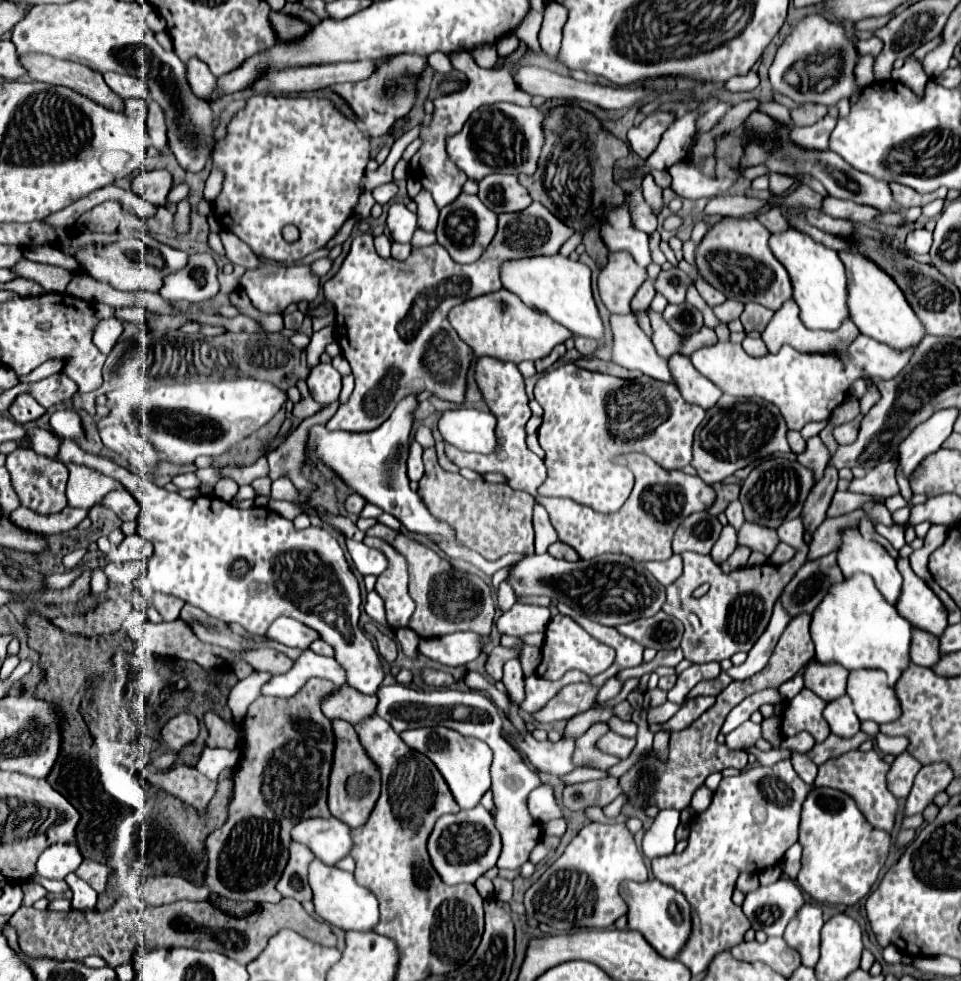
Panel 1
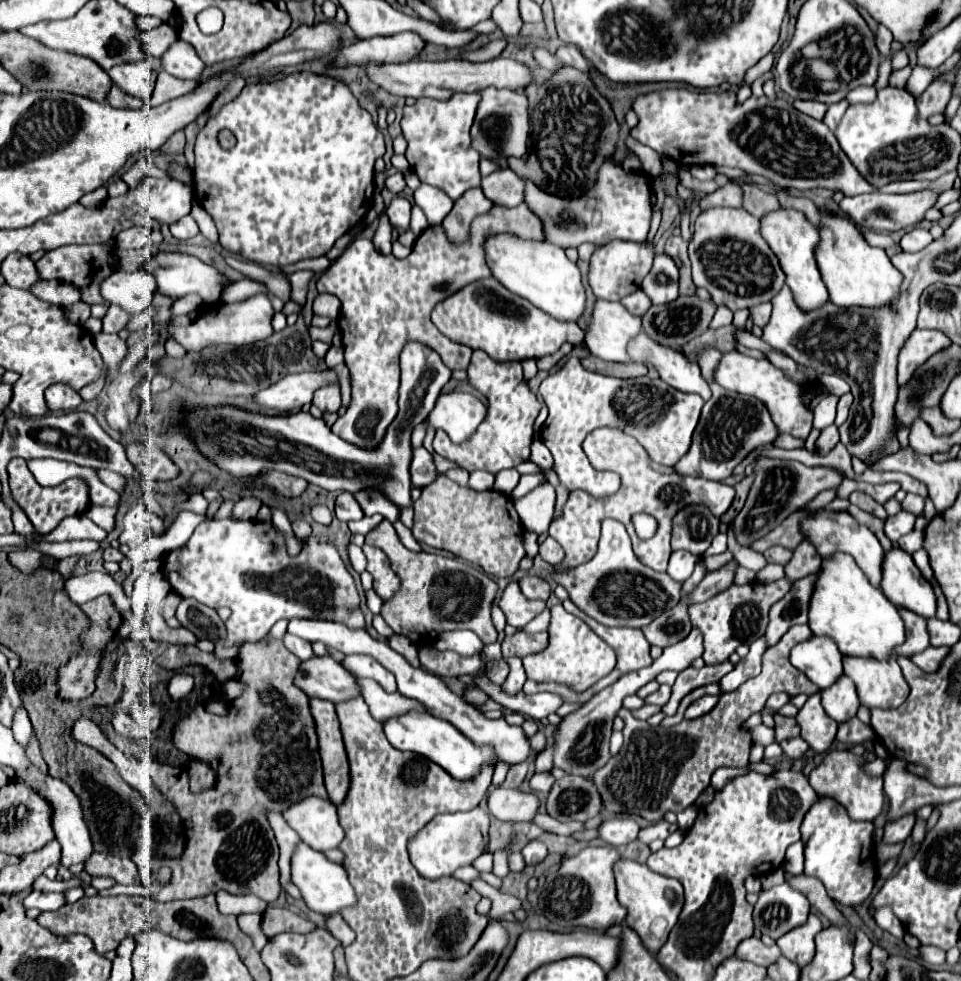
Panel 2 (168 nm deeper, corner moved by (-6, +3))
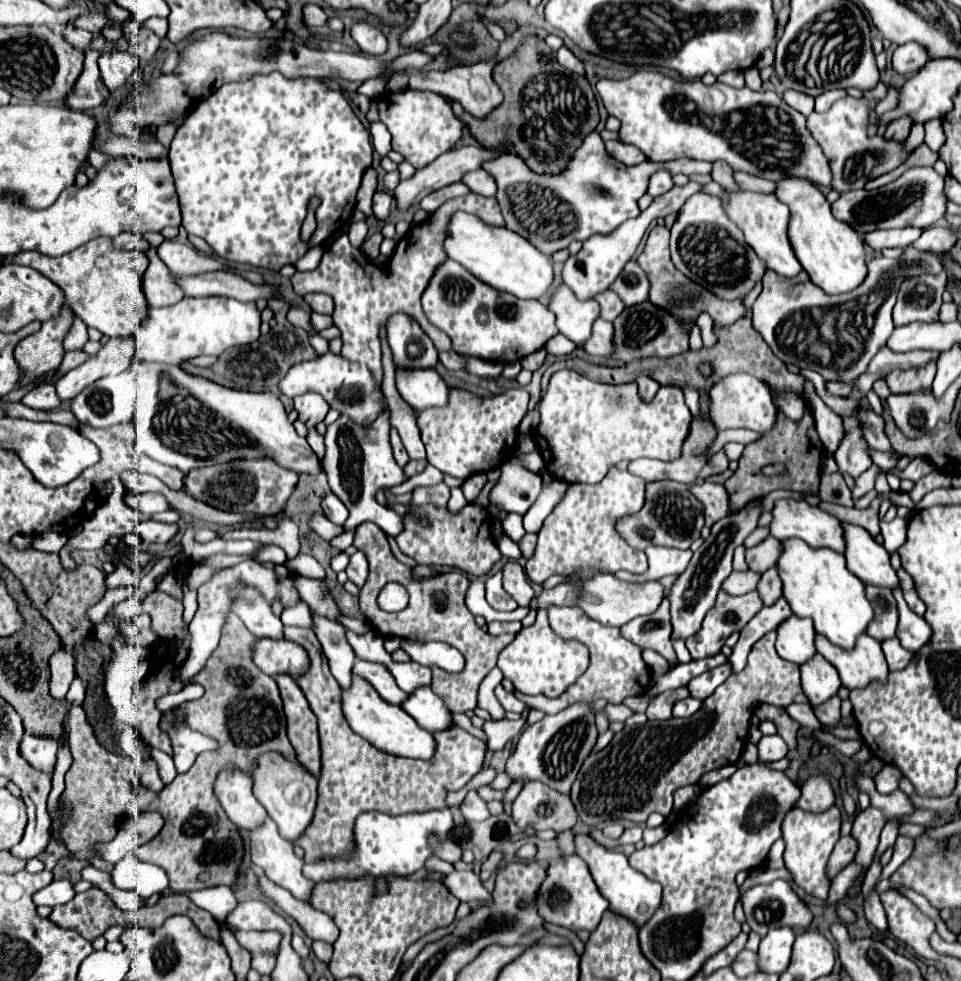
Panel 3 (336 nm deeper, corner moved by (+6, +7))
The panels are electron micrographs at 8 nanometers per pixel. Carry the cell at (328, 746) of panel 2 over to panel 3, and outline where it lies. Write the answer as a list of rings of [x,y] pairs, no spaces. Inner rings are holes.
[[[274,675],[284,701],[284,713],[288,723],[288,739],[294,747],[296,759],[312,775],[320,775],[320,743],[316,715],[312,713],[302,689],[288,675]]]

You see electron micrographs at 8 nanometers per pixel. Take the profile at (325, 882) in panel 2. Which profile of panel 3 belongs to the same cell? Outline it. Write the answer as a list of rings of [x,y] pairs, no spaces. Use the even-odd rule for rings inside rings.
[[[266,819],[262,825],[258,825],[258,829],[248,831],[248,837],[244,839],[244,849],[248,851],[252,863],[256,863],[258,867],[262,867],[262,869],[264,869],[264,875],[266,875],[272,883],[276,883],[276,885],[288,889],[296,899],[306,899],[306,897],[310,897],[310,891],[314,889],[314,883],[306,881],[306,877],[302,875],[304,859],[296,857],[292,843],[286,841],[286,839],[282,839],[282,837],[278,835],[276,823],[272,823],[270,819]]]

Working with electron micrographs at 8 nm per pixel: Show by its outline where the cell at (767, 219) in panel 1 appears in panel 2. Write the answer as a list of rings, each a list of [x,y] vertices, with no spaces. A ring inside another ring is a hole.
[[[742,185],[742,189],[744,189],[744,209],[754,217],[764,217],[766,213],[780,209],[776,195],[768,195],[754,185]]]

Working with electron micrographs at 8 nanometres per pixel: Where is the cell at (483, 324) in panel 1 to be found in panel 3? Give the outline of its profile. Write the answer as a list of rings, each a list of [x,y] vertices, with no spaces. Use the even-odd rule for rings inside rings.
[[[446,259],[444,263],[440,263],[436,267],[432,281],[428,283],[428,287],[422,295],[422,307],[424,307],[426,317],[432,321],[432,325],[442,329],[452,339],[452,349],[458,355],[478,357],[478,359],[492,361],[492,363],[520,361],[522,357],[542,349],[546,345],[546,341],[558,333],[556,317],[552,317],[552,313],[548,313],[546,305],[542,305],[540,301],[534,301],[534,299],[526,301],[526,299],[518,299],[510,293],[496,291],[494,287],[476,279],[472,273],[468,273],[460,263],[456,263],[452,259]]]

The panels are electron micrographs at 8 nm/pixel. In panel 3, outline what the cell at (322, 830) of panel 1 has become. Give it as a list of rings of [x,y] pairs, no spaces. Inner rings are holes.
[[[280,753],[260,755],[252,769],[252,791],[268,811],[270,819],[278,825],[278,833],[288,841],[300,837],[310,825],[316,807],[316,785],[318,781],[312,773],[308,773],[298,761],[284,759]]]

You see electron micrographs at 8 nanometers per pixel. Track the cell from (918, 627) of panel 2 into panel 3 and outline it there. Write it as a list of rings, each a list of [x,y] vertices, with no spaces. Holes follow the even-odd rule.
[[[866,585],[866,597],[874,609],[874,617],[868,623],[866,633],[878,641],[894,637],[898,625],[898,609],[892,591],[888,587]]]

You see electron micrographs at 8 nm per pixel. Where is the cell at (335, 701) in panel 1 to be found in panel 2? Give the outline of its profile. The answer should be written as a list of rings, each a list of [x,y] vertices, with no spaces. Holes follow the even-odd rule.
[[[330,655],[318,657],[318,661],[304,661],[296,675],[296,685],[308,695],[332,703],[346,703],[362,695],[362,689],[338,661]]]

